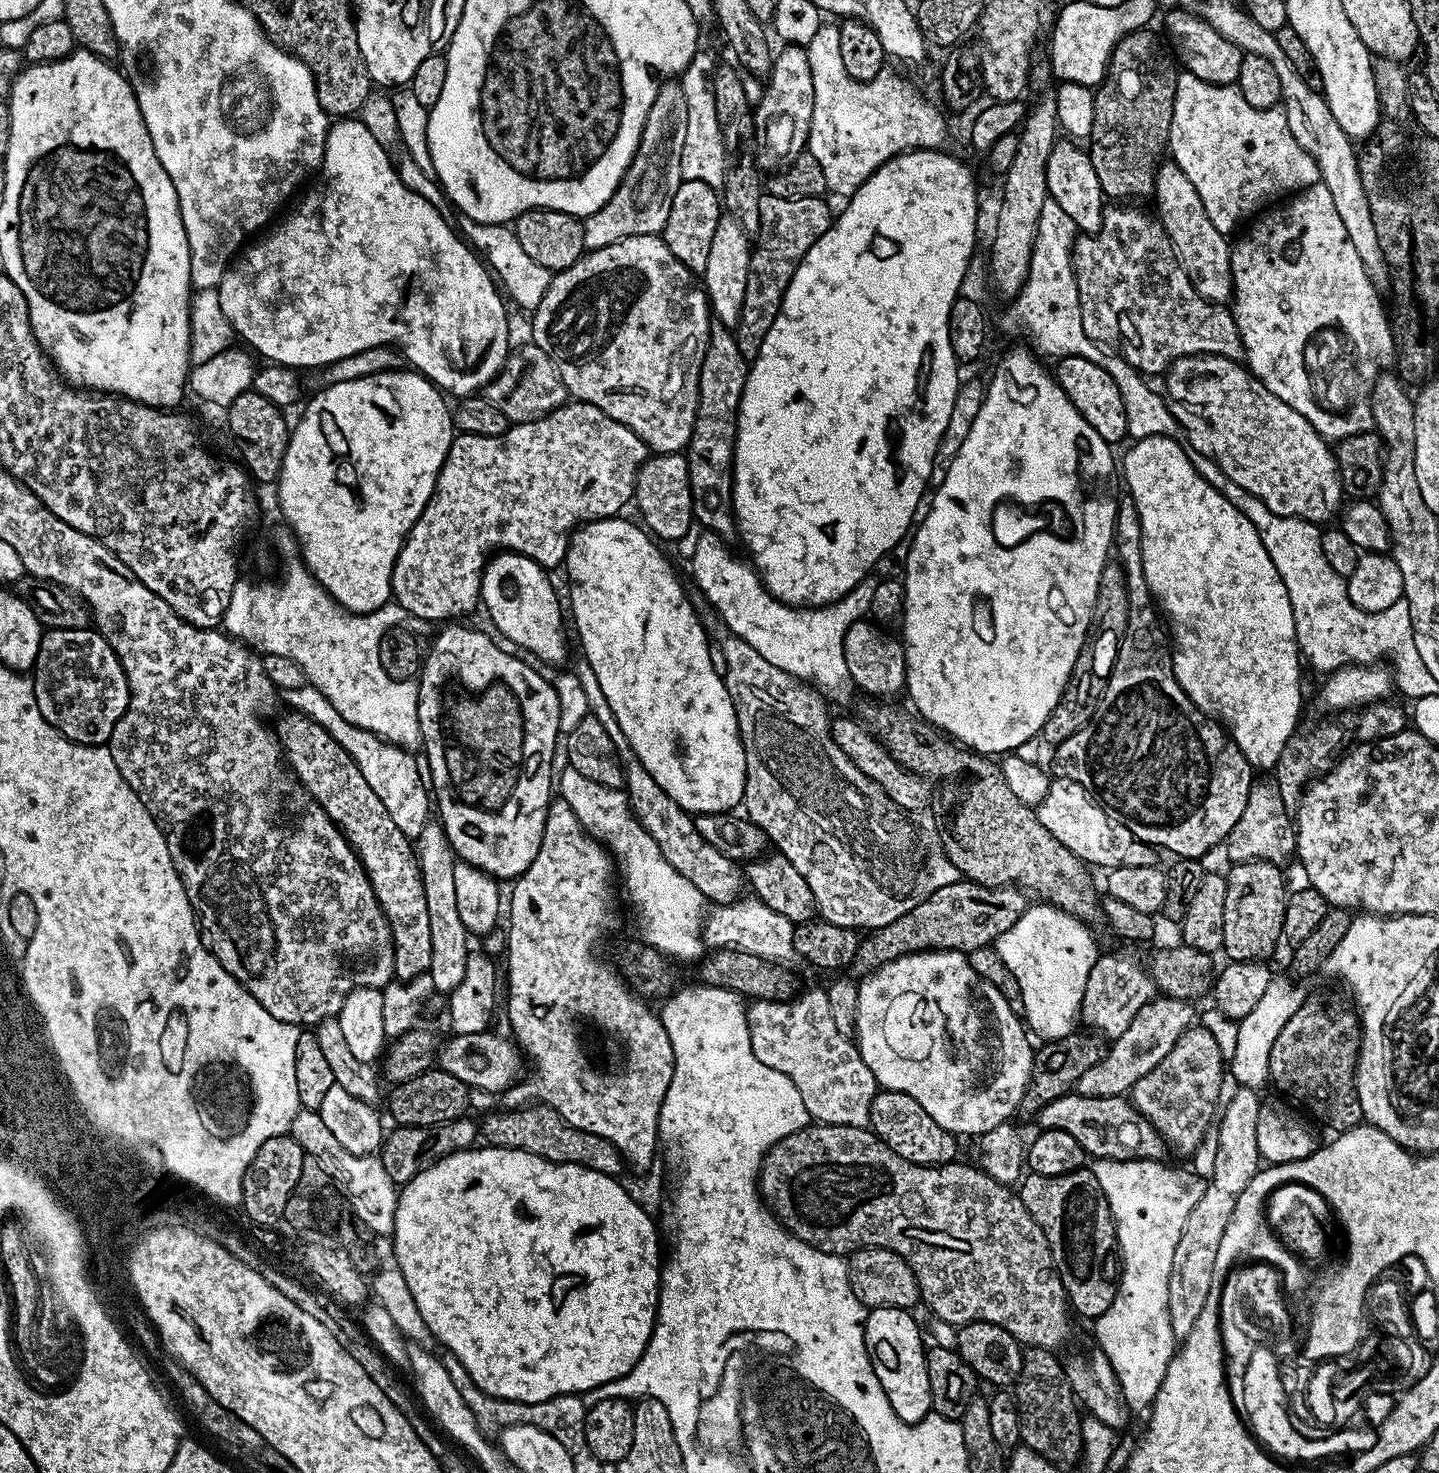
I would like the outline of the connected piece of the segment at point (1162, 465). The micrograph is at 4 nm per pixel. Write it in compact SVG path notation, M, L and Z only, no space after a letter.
M1147 436L1135 441L1131 446L1133 448L1125 454L1124 460L1122 456L1122 480L1123 483L1124 480L1128 483L1128 492L1132 495L1133 502L1136 503L1137 514L1140 515L1138 539L1142 546L1142 570L1148 583L1148 590L1152 593L1153 601L1159 605L1162 612L1162 607L1164 607L1164 612L1168 615L1169 622L1172 623L1170 636L1174 641L1174 647L1171 649L1174 678L1178 682L1178 686L1182 686L1182 690L1190 698L1190 702L1194 702L1194 706L1198 706L1198 710L1205 712L1211 720L1218 720L1224 725L1228 735L1238 746L1238 750L1242 750L1242 754L1248 759L1248 763L1252 765L1253 769L1275 769L1282 748L1286 746L1287 740L1291 738L1293 732L1297 731L1300 724L1298 722L1300 720L1300 664L1302 665L1302 657L1300 647L1296 645L1294 610L1290 610L1290 598L1286 594L1286 586L1282 582L1278 570L1274 570L1274 562L1270 558L1270 554L1266 554L1266 546L1262 546L1262 538L1258 534L1258 530L1254 530L1250 518L1246 518L1246 514L1242 514L1242 510L1238 510L1238 506L1230 503L1218 489L1210 486L1210 482L1206 482L1206 478L1202 478L1202 474L1198 474L1198 470L1188 457L1189 449L1179 439L1171 436Z

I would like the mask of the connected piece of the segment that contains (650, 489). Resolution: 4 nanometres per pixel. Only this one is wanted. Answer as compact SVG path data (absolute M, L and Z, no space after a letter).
M661 452L649 455L636 475L634 504L640 507L639 519L643 527L657 541L680 540L694 528L687 455L684 452Z

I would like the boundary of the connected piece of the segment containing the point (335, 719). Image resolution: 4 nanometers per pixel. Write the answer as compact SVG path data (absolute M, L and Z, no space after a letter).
M305 686L298 690L290 690L286 693L286 700L289 709L306 714L311 720L318 722L318 726L325 728L352 755L358 770L362 770L362 778L366 778L366 782L370 782L370 790L374 790L374 794L382 798L386 814L394 818L394 826L398 826L398 830L402 830L404 836L414 838L422 834L422 826L430 819L428 813L430 792L426 787L425 777L424 780L420 777L420 768L415 760L417 757L413 753L400 748L397 744L388 744L372 732L346 722L346 718L342 718L342 714L338 714L338 710L334 710L334 706L330 706L326 697L314 687Z

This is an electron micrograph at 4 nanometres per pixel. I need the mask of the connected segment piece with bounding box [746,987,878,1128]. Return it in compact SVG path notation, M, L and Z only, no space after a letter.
M821 987L802 992L787 1002L757 1000L747 1005L750 1046L758 1062L786 1074L798 1086L798 1094L802 1094L802 1102L813 1121L868 1128L870 1106L878 1091L874 1074L862 1062L855 1043L838 1030L830 1015L827 991Z

